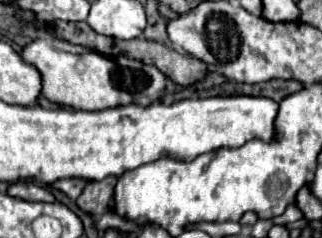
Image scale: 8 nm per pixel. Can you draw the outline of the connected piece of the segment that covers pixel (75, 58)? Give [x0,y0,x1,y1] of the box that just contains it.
[23,36,165,110]

